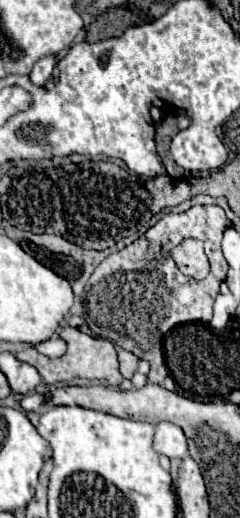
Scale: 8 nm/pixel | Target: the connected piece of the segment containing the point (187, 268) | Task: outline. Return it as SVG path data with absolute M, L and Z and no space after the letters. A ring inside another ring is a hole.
M188 237L182 243L178 243L172 249L172 259L184 275L188 275L196 281L204 279L210 273L208 257L204 253L202 241L198 241L198 239Z

